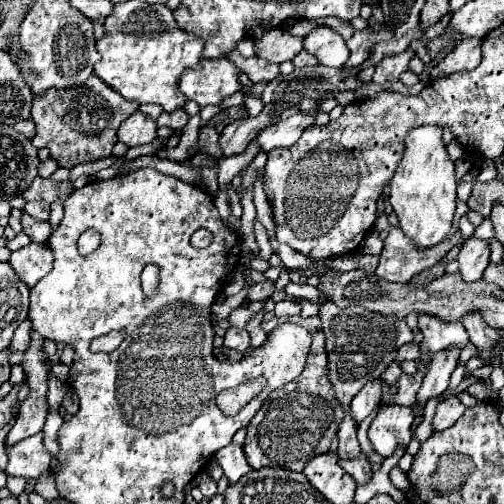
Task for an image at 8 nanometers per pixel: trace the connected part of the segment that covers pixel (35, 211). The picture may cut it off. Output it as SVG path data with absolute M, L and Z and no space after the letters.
M31 201L31 203L25 205L25 213L35 217L37 221L49 221L51 205L47 201Z

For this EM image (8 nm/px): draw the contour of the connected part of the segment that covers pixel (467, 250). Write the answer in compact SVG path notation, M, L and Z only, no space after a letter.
M471 237L459 253L459 271L461 271L463 279L469 283L481 279L483 271L489 265L489 255L491 255L489 241Z

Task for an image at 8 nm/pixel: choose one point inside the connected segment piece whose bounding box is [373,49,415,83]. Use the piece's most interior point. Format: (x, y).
(387, 71)

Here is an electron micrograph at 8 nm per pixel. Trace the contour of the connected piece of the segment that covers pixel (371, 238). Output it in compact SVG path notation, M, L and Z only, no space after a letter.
M373 229L369 231L369 235L364 239L364 246L362 247L363 252L372 252L372 255L380 255L383 249L383 241L379 239L379 233Z

